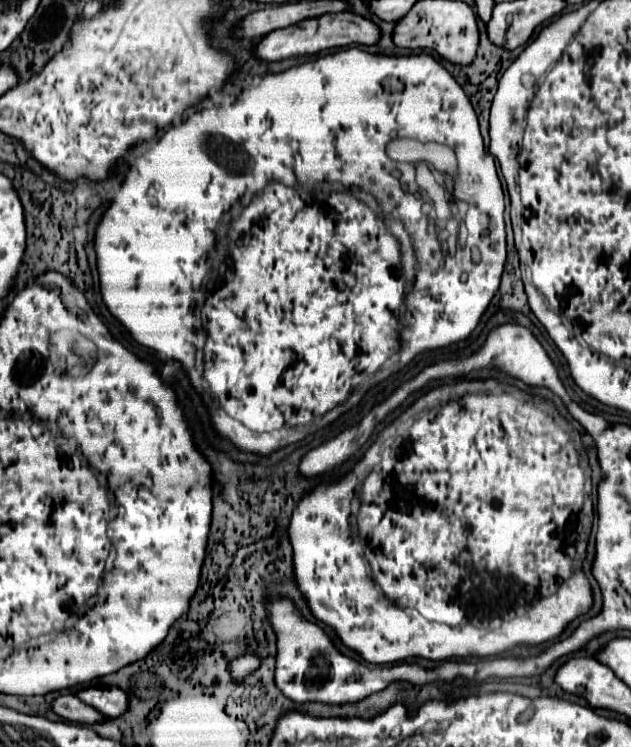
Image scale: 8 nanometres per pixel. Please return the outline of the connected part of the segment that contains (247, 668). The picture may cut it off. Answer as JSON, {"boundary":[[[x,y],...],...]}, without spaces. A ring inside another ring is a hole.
{"boundary":[[[247,653],[247,655],[241,655],[235,661],[231,661],[231,673],[233,673],[233,677],[245,677],[253,669],[257,669],[257,665],[259,665],[257,657],[253,653]]]}

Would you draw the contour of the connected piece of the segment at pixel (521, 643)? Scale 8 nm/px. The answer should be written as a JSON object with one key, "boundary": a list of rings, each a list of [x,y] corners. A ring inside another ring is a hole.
{"boundary":[[[459,379],[435,387],[419,397],[377,435],[371,449],[363,455],[363,459],[353,467],[351,473],[341,477],[339,481],[317,485],[309,493],[305,493],[299,499],[299,503],[293,507],[287,525],[287,537],[293,547],[295,583],[301,595],[305,597],[305,603],[311,615],[315,617],[315,621],[331,627],[339,637],[339,641],[347,649],[359,653],[367,663],[387,665],[387,663],[401,663],[413,657],[429,659],[429,661],[447,661],[459,657],[495,657],[495,655],[503,655],[505,651],[511,651],[513,647],[533,647],[553,641],[565,631],[565,627],[573,619],[577,619],[579,615],[591,609],[593,591],[589,581],[587,581],[587,589],[577,587],[575,595],[557,595],[557,589],[561,587],[563,579],[569,579],[577,569],[579,571],[583,569],[583,557],[587,553],[587,543],[593,529],[591,489],[589,485],[585,489],[585,481],[591,475],[591,469],[587,465],[587,453],[579,431],[575,431],[570,422],[561,418],[551,403],[543,404],[542,398],[527,395],[531,394],[519,391],[509,383],[505,383],[503,387],[503,384],[494,379]],[[361,465],[373,465],[373,467],[367,475],[363,475]],[[355,511],[357,511],[357,529],[359,535],[363,537],[361,543],[351,541],[351,535],[347,533],[349,517]],[[405,609],[419,611],[425,621],[415,621],[405,613]]]}

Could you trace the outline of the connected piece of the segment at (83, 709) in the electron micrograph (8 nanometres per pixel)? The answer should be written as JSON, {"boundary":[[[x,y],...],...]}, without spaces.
{"boundary":[[[59,695],[53,701],[53,711],[63,719],[69,719],[73,723],[83,723],[83,725],[95,725],[107,719],[95,707],[83,703],[77,695]]]}

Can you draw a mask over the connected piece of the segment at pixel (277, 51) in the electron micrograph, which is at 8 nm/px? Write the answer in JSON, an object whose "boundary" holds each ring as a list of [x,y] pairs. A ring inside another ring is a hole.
{"boundary":[[[329,13],[329,15],[321,15],[321,17],[309,19],[309,21],[285,27],[285,29],[271,31],[257,45],[255,53],[257,53],[257,57],[267,59],[267,61],[281,61],[281,59],[289,59],[289,57],[317,55],[319,51],[333,49],[333,47],[347,47],[347,45],[373,47],[379,43],[379,39],[381,39],[381,29],[371,19],[365,19],[355,13]]]}

